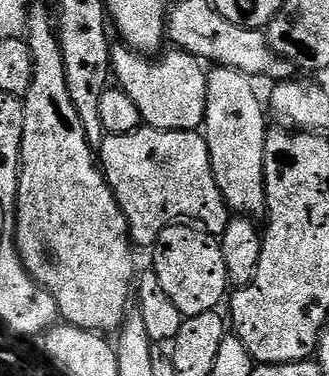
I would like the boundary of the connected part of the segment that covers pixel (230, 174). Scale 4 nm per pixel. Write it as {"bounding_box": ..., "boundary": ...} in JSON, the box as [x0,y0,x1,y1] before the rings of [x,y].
{"bounding_box":[204,65,267,215],"boundary":[[[227,65],[211,68],[206,75],[206,120],[204,136],[212,159],[216,183],[231,210],[238,215],[266,213],[266,180],[264,179],[264,147],[266,146],[267,110],[254,90],[255,82],[245,73]]]}

